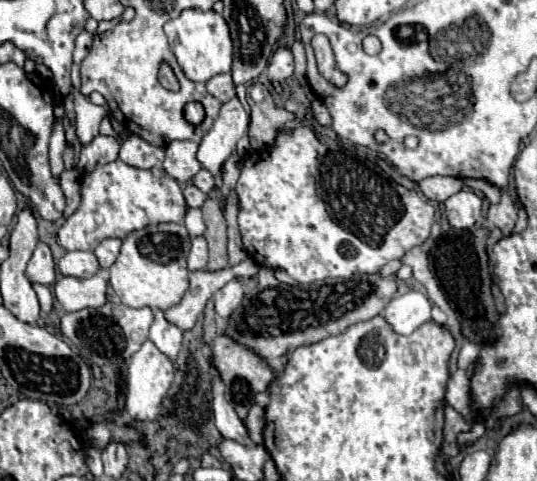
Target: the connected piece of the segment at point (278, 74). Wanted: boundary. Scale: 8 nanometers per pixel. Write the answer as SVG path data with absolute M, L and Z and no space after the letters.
M279 45L277 51L269 59L267 71L269 71L269 79L273 81L275 89L281 91L281 83L293 75L293 53L291 53L291 49L285 45Z

